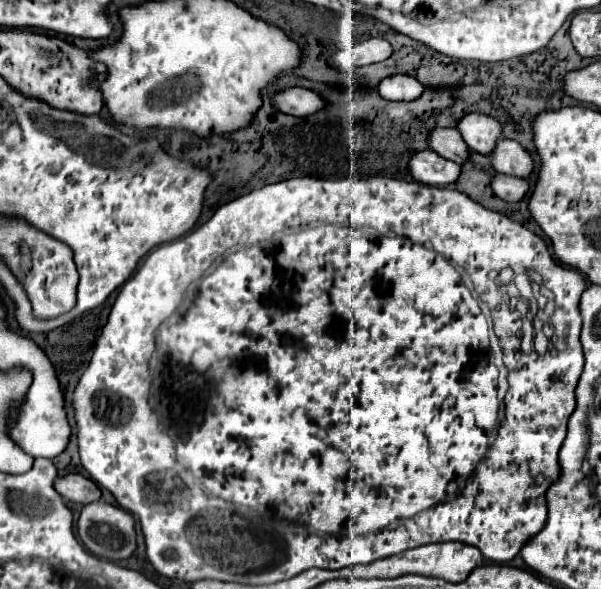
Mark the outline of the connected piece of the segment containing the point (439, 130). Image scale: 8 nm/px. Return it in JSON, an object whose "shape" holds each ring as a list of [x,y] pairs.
{"shape":[[[433,127],[433,131],[429,131],[429,147],[433,151],[437,151],[441,157],[451,159],[459,165],[469,155],[469,149],[467,149],[465,141],[461,139],[459,131],[449,129],[449,127]]]}

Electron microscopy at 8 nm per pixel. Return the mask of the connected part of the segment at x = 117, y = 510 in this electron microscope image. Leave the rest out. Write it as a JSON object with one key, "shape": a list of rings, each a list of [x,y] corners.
{"shape":[[[93,501],[89,505],[83,505],[81,517],[77,521],[77,533],[85,547],[103,559],[109,561],[121,561],[127,559],[135,551],[135,519],[131,513],[127,513],[121,507],[113,507],[105,501]]]}

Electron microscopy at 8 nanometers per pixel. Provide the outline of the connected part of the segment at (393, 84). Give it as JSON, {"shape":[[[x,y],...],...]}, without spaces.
{"shape":[[[389,75],[379,83],[379,95],[389,101],[411,101],[421,95],[425,87],[411,75]]]}

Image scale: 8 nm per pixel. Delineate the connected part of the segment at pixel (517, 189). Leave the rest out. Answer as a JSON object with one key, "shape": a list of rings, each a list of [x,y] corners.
{"shape":[[[497,173],[491,181],[491,189],[503,201],[519,201],[525,195],[525,191],[529,189],[529,185],[521,177],[511,177],[511,175]]]}

